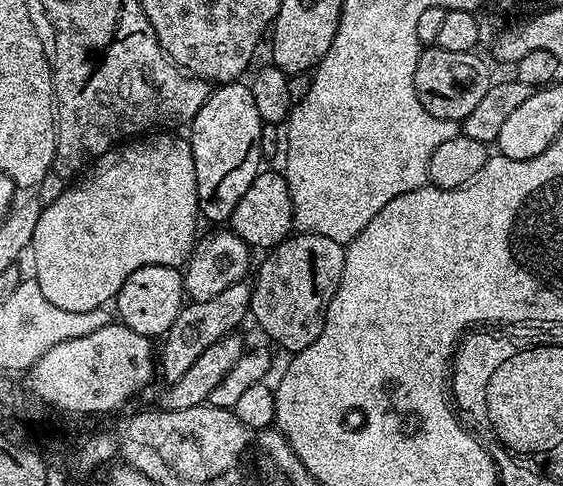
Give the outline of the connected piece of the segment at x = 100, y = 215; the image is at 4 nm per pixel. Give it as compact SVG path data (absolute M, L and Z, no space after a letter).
M150 133L145 137L135 138L133 141L126 141L121 145L115 145L93 160L89 168L90 176L83 181L79 187L70 187L62 191L50 204L42 207L40 217L36 221L36 233L32 237L29 250L34 251L34 272L33 278L40 285L40 293L52 301L52 305L60 305L60 309L72 309L73 311L87 311L97 307L106 307L107 304L117 296L118 290L136 273L136 269L148 265L164 265L165 267L181 268L194 252L194 244L199 238L198 223L200 224L200 212L198 210L198 190L196 189L196 165L192 161L192 149L189 138L182 139L178 133Z

